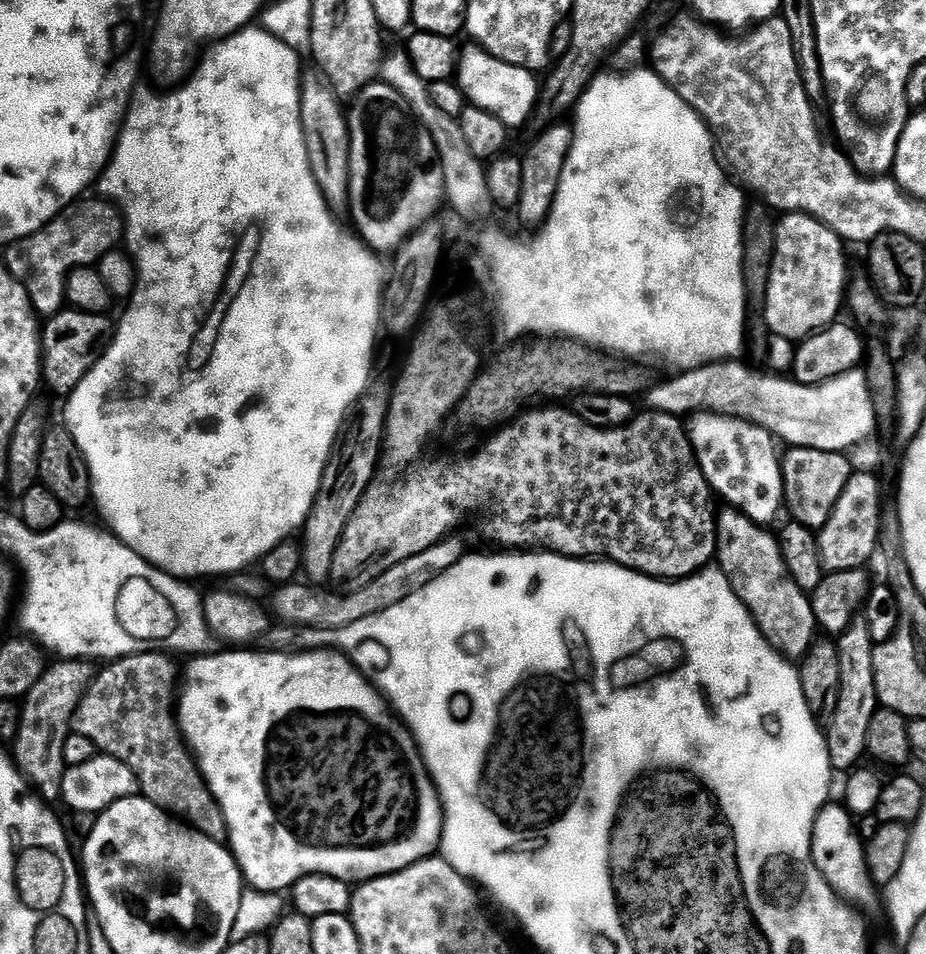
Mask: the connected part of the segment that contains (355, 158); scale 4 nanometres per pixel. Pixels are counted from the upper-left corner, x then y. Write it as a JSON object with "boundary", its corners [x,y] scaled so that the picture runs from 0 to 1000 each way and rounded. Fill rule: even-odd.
{"boundary":[[[419,86],[396,88],[379,106],[380,114],[377,112],[374,117],[378,140],[378,223],[388,251],[407,266],[427,265],[442,247],[470,227],[467,225],[482,210],[479,182],[471,166],[469,149],[457,130],[447,125],[442,106],[436,106],[428,92],[431,91]]]}

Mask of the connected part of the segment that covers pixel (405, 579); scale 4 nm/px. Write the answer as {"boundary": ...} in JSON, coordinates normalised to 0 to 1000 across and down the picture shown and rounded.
{"boundary":[[[489,565],[476,567],[464,572],[464,577],[456,577],[456,581],[447,581],[447,585],[438,585],[438,589],[430,589],[430,593],[421,593],[404,610],[391,614],[381,621],[370,623],[362,618],[349,621],[349,615],[334,614],[332,611],[316,610],[301,615],[298,621],[298,642],[308,654],[319,654],[328,658],[368,658],[378,656],[378,652],[391,652],[391,648],[400,648],[430,631],[434,631],[444,621],[460,615],[469,606],[473,606],[486,593],[499,586],[499,578]]]}

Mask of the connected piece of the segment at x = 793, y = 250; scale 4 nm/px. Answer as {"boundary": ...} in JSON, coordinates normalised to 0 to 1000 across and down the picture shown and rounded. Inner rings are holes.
{"boundary":[[[853,222],[841,227],[838,237],[838,265],[834,271],[829,307],[823,316],[825,335],[835,353],[843,352],[863,358],[887,344],[893,344],[906,332],[903,330],[907,327],[907,319],[909,323],[913,318],[914,295],[917,292],[916,281],[911,278],[911,260],[913,253],[901,241],[896,241],[887,231],[880,231],[870,222]]]}

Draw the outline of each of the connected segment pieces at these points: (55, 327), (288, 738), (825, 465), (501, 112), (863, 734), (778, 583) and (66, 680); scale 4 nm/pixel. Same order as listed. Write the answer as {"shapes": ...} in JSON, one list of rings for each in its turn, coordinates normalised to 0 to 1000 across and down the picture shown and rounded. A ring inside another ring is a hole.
{"shapes":[[[[66,325],[46,341],[45,360],[48,362],[48,379],[45,383],[45,398],[62,411],[66,417],[72,416],[93,396],[93,392],[104,383],[112,372],[117,362],[121,360],[123,351],[122,336],[117,336],[116,330],[107,327],[84,327],[81,325]]],[[[248,681],[253,683],[234,682],[232,686],[221,686],[211,689],[203,700],[203,710],[198,710],[197,724],[192,730],[192,754],[194,757],[194,767],[199,776],[207,785],[207,791],[212,795],[212,800],[216,803],[216,810],[225,822],[225,827],[231,832],[240,853],[244,857],[246,867],[245,884],[248,892],[255,898],[255,905],[259,908],[259,913],[267,926],[273,932],[287,936],[306,936],[314,932],[316,927],[322,926],[328,918],[348,916],[349,918],[360,918],[366,922],[377,925],[392,925],[395,922],[407,922],[410,918],[424,918],[427,914],[438,912],[447,908],[454,901],[463,900],[474,890],[475,879],[479,873],[479,844],[475,842],[475,830],[471,827],[471,821],[467,819],[467,813],[462,810],[462,804],[458,801],[458,796],[454,789],[454,783],[449,781],[449,776],[445,771],[445,766],[436,760],[435,755],[428,749],[422,738],[415,732],[415,726],[380,697],[380,693],[366,681],[338,681],[335,683],[305,683],[301,681],[284,681],[285,683],[261,683],[266,681]]],[[[856,470],[850,471],[851,475],[846,475],[842,496],[847,502],[847,527],[850,540],[860,545],[866,551],[884,556],[896,547],[896,539],[901,539],[901,530],[905,522],[909,522],[909,514],[914,514],[914,505],[918,505],[922,494],[922,487],[909,474],[893,474],[892,472],[879,472],[878,470]]],[[[509,49],[503,51],[502,55],[500,51],[495,59],[495,87],[497,93],[501,95],[504,108],[533,119],[550,136],[557,136],[557,134],[564,133],[570,125],[573,127],[583,104],[584,85],[576,77],[569,75],[567,71],[551,69],[546,65],[533,61],[521,49]]],[[[932,648],[920,651],[913,662],[908,662],[902,672],[905,681],[905,711],[907,726],[901,748],[893,756],[892,770],[894,773],[894,789],[900,806],[904,810],[915,810],[923,806],[929,796],[937,787],[936,767],[940,765],[941,754],[948,745],[946,720],[944,719],[944,686],[940,660]]],[[[783,531],[782,538],[772,542],[772,590],[782,599],[793,623],[816,649],[819,660],[843,688],[863,694],[868,691],[874,677],[883,667],[883,655],[874,622],[867,621],[853,606],[849,589],[844,589],[842,567],[828,552],[815,549],[795,534]]],[[[70,692],[53,695],[45,711],[25,731],[22,743],[22,760],[15,777],[15,796],[26,817],[49,840],[66,838],[67,816],[71,804],[67,795],[67,782],[78,761],[78,749],[87,732],[95,726],[102,712],[100,697],[93,692]]]]}

